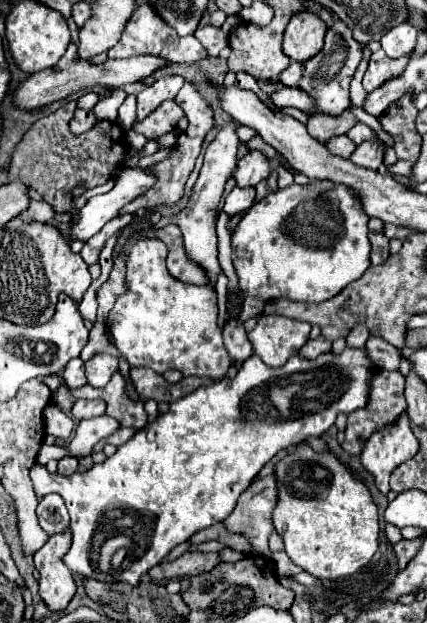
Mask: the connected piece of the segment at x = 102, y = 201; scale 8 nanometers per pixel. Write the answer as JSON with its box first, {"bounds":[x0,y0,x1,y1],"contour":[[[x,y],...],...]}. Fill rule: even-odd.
{"bounds":[70,168,158,240],"contour":[[[122,168],[116,178],[116,184],[110,192],[92,196],[84,208],[78,224],[72,226],[70,236],[78,240],[88,240],[102,230],[102,226],[120,214],[120,210],[130,204],[134,198],[148,192],[158,182],[156,174],[150,168]]]}

